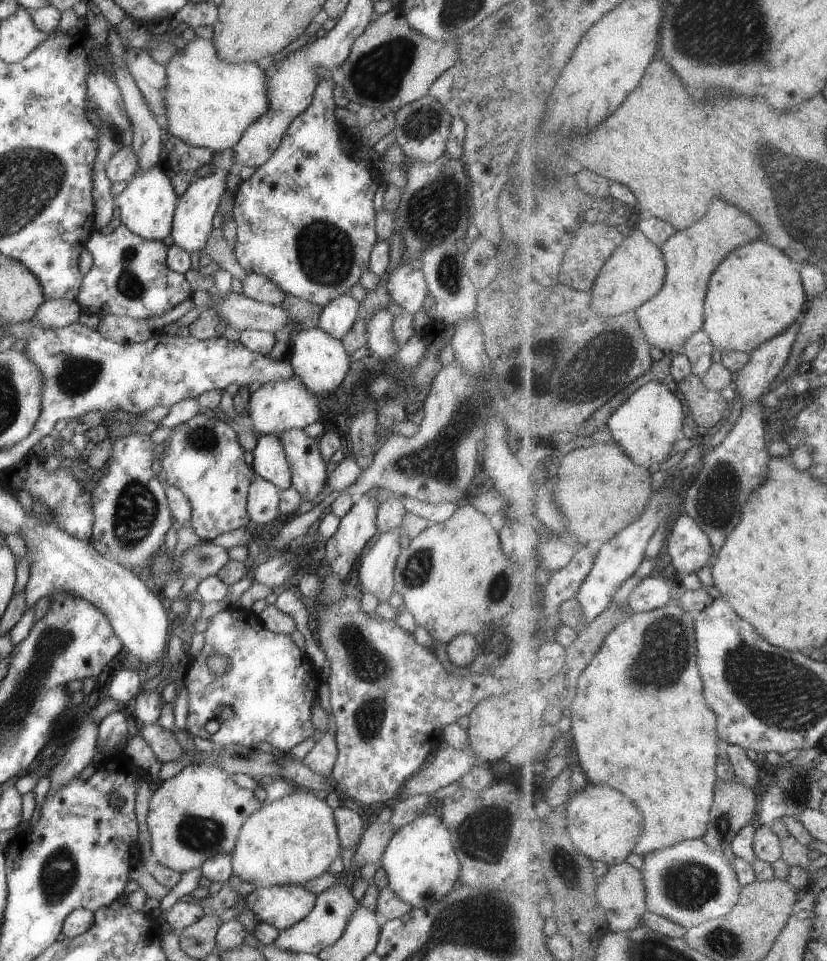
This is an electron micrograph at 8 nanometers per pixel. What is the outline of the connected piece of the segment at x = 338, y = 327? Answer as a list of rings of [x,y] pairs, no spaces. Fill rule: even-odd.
[[[349,293],[338,296],[322,307],[316,327],[340,340],[346,332],[349,332],[357,311],[358,302],[353,300]]]

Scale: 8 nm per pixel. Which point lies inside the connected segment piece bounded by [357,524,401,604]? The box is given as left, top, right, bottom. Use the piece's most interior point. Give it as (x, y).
(375, 575)

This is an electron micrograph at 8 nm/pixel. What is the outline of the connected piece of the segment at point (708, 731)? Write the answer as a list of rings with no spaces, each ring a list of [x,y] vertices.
[[[678,595],[673,598],[672,603],[661,608],[646,613],[629,614],[605,637],[599,652],[579,677],[579,692],[577,692],[575,704],[563,722],[570,728],[574,744],[577,746],[579,763],[583,766],[585,774],[589,776],[589,780],[595,784],[609,784],[611,788],[617,788],[619,792],[629,796],[641,808],[641,812],[645,812],[645,836],[641,838],[641,844],[637,844],[635,853],[641,854],[645,858],[645,855],[653,850],[669,848],[669,846],[675,846],[684,840],[701,839],[706,835],[716,798],[716,786],[719,781],[716,766],[718,765],[721,740],[717,730],[718,718],[705,696],[704,680],[701,678],[698,664],[695,614],[686,611],[679,604]]]

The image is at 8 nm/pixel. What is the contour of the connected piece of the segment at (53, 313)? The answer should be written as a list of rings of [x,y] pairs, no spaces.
[[[65,299],[44,300],[33,313],[30,321],[44,329],[60,329],[68,324],[77,323],[82,312],[82,308],[75,301],[66,301]]]

